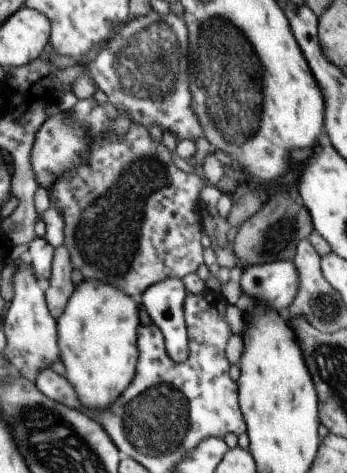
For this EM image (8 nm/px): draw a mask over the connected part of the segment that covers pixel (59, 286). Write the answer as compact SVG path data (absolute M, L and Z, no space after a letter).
M61 245L54 249L51 274L44 286L44 295L49 312L55 320L63 314L67 301L75 290L75 285L71 281L71 271L73 269L74 266L67 247Z

